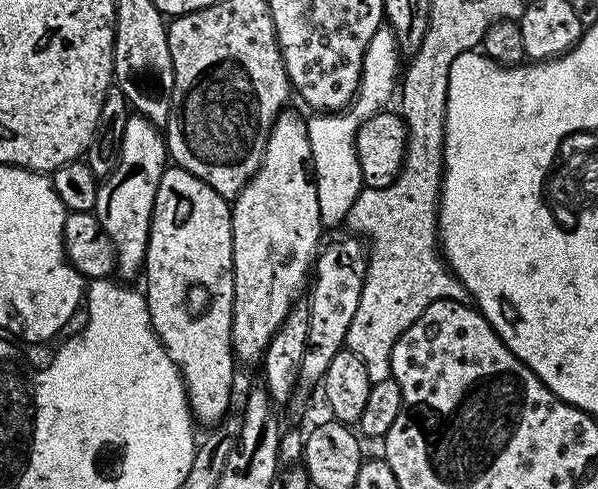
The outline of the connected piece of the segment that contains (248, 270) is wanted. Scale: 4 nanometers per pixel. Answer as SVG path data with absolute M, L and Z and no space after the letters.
M291 110L277 114L258 170L231 201L230 207L234 278L232 351L244 365L255 360L257 363L263 357L286 314L290 314L292 307L305 295L322 244L318 190L304 116Z

